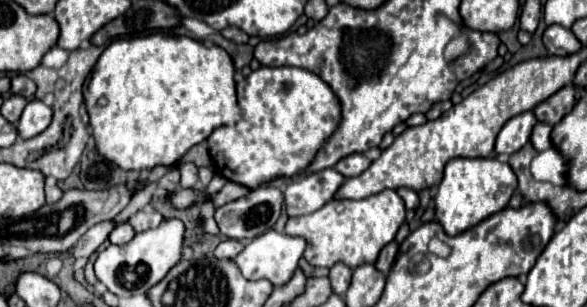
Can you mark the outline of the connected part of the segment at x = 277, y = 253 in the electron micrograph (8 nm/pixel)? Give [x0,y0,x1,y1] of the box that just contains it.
[234,230,306,286]

